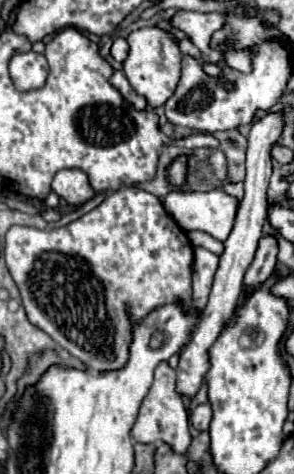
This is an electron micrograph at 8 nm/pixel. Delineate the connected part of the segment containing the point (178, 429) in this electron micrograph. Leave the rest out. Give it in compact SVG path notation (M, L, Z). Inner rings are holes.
M168 363L158 365L156 373L154 373L154 383L146 395L146 399L142 401L140 407L140 415L136 419L136 425L132 429L132 437L138 443L154 443L154 441L164 441L166 445L172 447L174 453L186 455L188 447L190 447L190 431L188 431L188 413L184 409L182 397L176 391L176 371L172 371L168 367Z

